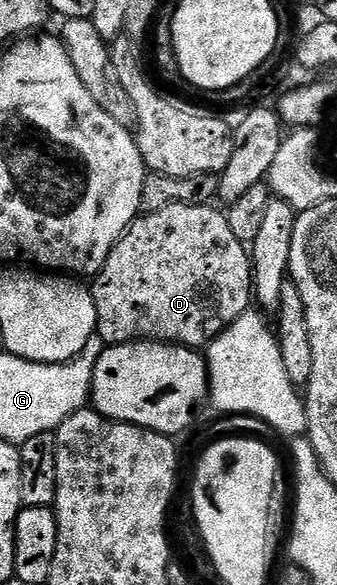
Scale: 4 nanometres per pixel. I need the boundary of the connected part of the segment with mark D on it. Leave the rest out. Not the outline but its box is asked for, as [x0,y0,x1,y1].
[90,204,254,348]

